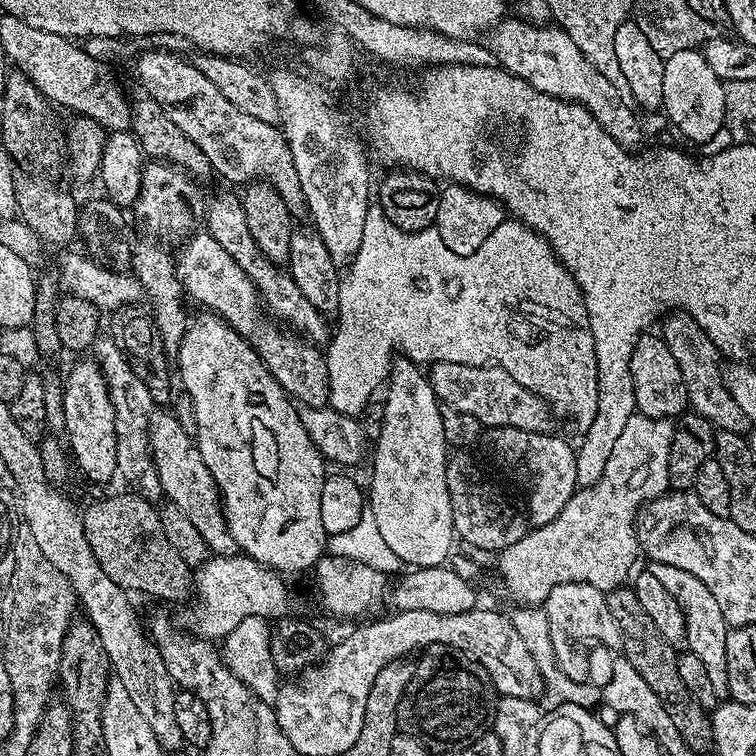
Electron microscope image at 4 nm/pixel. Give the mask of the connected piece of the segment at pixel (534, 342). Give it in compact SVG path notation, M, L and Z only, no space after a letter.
M379 206L369 207L366 214L366 220L362 226L362 244L352 255L343 269L340 277L340 289L338 290L338 317L340 316L340 325L336 328L336 337L332 341L329 339L328 352L323 353L326 362L326 370L329 372L332 368L338 368L338 374L344 380L353 380L359 382L364 378L374 378L374 371L381 367L380 360L387 361L393 355L392 347L400 344L401 350L409 359L419 361L419 356L428 356L427 363L433 364L465 364L466 366L495 366L506 370L518 386L526 386L538 398L547 402L553 413L565 416L568 420L573 420L580 427L580 430L586 430L590 422L594 422L596 411L598 410L598 366L594 358L594 338L590 334L590 322L586 314L586 306L582 303L580 288L572 275L566 271L562 261L557 258L552 247L544 241L543 236L538 235L534 229L528 228L515 218L505 219L488 238L479 246L474 254L469 257L459 257L452 254L450 250L439 240L439 234L436 227L430 227L421 232L403 232L398 230L386 218L386 214Z

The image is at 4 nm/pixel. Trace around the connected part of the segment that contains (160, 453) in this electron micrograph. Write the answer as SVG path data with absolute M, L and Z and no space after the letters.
M156 410L148 422L148 441L152 447L152 464L158 474L161 493L174 506L178 506L194 522L198 534L208 543L209 553L217 556L231 556L234 552L232 536L224 521L224 509L219 488L216 487L210 470L202 462L193 437L188 436L168 410Z

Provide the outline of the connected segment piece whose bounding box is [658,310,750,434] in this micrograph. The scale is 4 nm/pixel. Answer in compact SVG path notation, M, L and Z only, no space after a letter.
M676 310L663 317L659 328L659 335L668 343L670 354L674 354L675 360L678 361L678 370L682 370L682 382L686 382L688 408L706 418L713 428L721 432L747 433L750 425L746 414L742 414L738 402L730 398L730 390L726 390L722 375L722 357L714 342L710 342L710 338L702 330L702 326L698 326L698 322L690 318L690 314Z

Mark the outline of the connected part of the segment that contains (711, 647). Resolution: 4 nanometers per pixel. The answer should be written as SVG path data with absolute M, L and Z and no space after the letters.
M653 563L650 571L654 578L658 578L658 582L662 582L662 586L666 586L666 590L670 590L670 594L674 594L674 602L678 602L678 606L684 611L688 635L687 651L694 653L706 665L706 674L710 674L716 697L727 697L726 634L730 626L726 618L722 618L722 610L718 607L714 594L710 594L706 582L694 578L690 570L678 570L678 566Z

